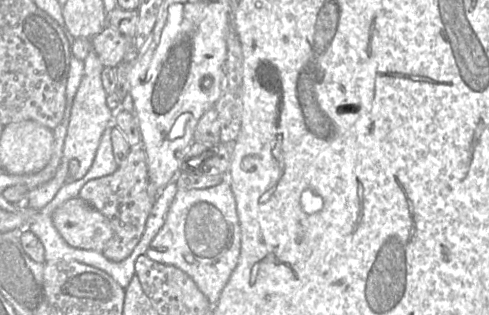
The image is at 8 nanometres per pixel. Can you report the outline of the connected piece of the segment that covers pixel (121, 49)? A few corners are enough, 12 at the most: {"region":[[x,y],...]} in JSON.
{"region":[[106,26],[91,41],[103,66],[132,56],[132,39]]}

